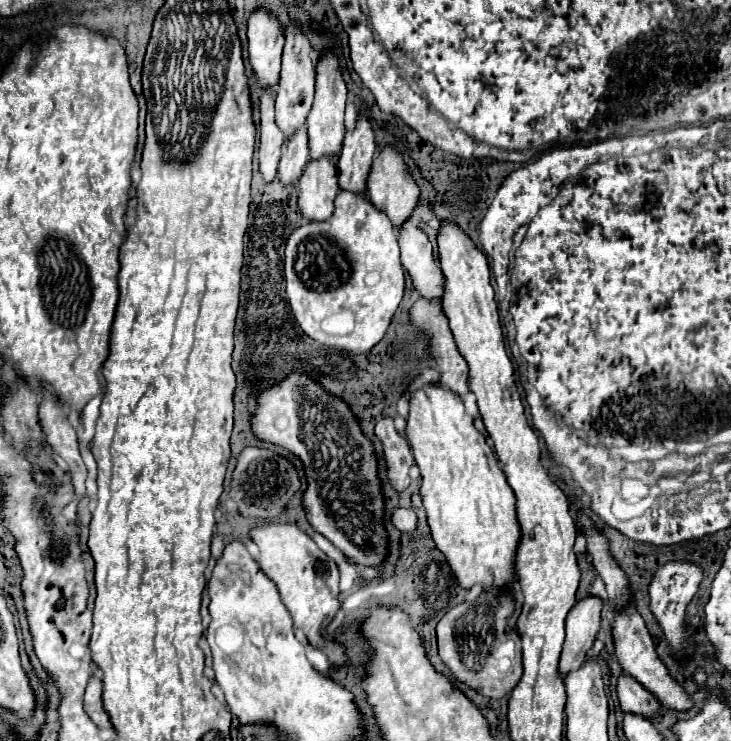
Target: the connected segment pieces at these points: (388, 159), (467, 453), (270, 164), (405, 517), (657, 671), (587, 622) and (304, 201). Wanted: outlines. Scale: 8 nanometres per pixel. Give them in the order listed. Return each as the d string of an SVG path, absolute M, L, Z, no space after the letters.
M384 145L376 151L372 171L368 175L368 197L378 209L382 209L390 217L396 229L414 213L414 207L418 203L418 185L414 183L414 177L410 175L402 153L394 145Z
M426 383L422 389L416 389L410 393L410 411L408 411L408 421L406 421L406 437L410 441L410 447L414 451L414 459L416 459L416 465L422 473L422 489L420 489L420 495L422 495L422 503L424 503L424 509L428 513L428 525L430 525L430 531L432 531L432 539L436 543L436 547L446 555L452 571L456 573L456 579L462 587L470 589L474 585L482 585L484 591L500 591L504 589L508 583L512 583L514 579L514 555L516 555L516 547L518 547L518 541L520 541L520 525L516 521L516 499L514 499L514 493L506 481L506 475L504 471L500 469L500 463L498 459L494 457L494 451L488 447L486 443L486 437L474 427L474 419L466 413L466 407L464 407L464 401L460 395L456 395L454 391L450 389L444 389L440 387L438 383Z
M264 87L260 93L260 149L258 149L258 161L260 171L266 177L266 181L272 181L280 163L280 147L284 141L284 135L280 135L280 129L274 121L274 91L270 87Z
M396 509L394 515L392 515L392 523L396 529L400 529L402 533L406 531L414 531L418 527L418 517L412 509Z
M630 605L626 611L620 611L620 615L614 615L616 623L614 623L614 639L616 639L616 657L622 665L622 669L632 675L642 687L646 687L652 695L656 695L656 699L668 707L668 709L676 709L676 711L688 711L692 709L694 701L690 699L690 695L684 691L682 685L678 685L672 675L668 673L666 665L658 659L656 651L654 651L654 643L652 637L644 625L644 619L638 615L636 607Z
M588 595L582 601L576 601L572 611L566 617L566 641L560 659L560 673L566 675L568 671L576 669L588 649L592 647L598 627L600 627L600 613L602 613L602 599L596 595Z
M324 155L324 159L310 159L298 183L298 205L312 221L326 221L334 211L334 195L338 193L338 157Z

